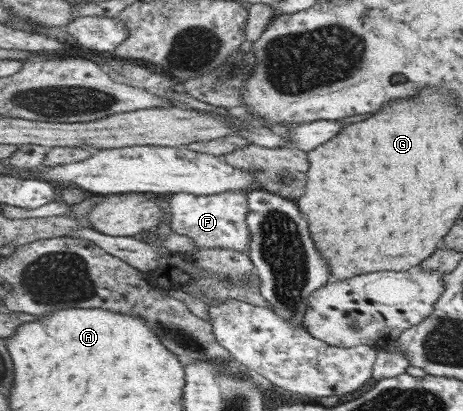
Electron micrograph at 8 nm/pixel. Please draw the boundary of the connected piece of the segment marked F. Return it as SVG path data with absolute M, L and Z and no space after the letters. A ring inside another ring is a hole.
M229 192L213 196L174 194L170 196L171 227L177 235L192 239L198 248L228 248L249 254L252 234L248 225L250 207L247 196L247 192Z

